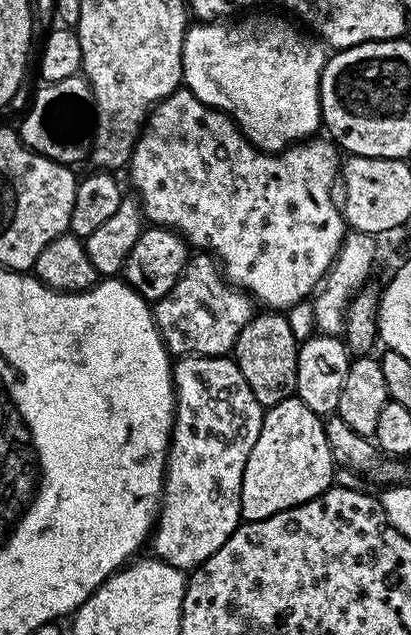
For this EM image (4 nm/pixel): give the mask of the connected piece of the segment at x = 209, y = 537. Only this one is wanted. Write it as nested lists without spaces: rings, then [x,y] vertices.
[[[182,356],[172,365],[172,387],[176,389],[176,414],[172,421],[172,438],[168,442],[168,458],[164,466],[164,494],[160,498],[158,523],[150,536],[150,548],[159,559],[170,566],[181,570],[192,570],[209,560],[214,553],[240,527],[240,495],[242,494],[242,470],[246,470],[246,458],[250,458],[250,450],[254,450],[254,442],[258,442],[258,430],[262,430],[262,422],[266,409],[254,398],[250,386],[243,377],[242,370],[235,360],[228,356]]]

